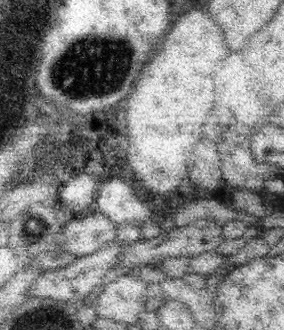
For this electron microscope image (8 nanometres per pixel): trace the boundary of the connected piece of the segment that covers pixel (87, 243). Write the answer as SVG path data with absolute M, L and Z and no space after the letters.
M93 210L75 217L83 217L83 219L75 219L75 221L67 223L67 225L65 225L65 231L63 231L63 235L61 235L61 243L65 245L65 249L67 249L69 253L73 253L73 258L91 255L91 253L105 248L109 243L113 243L113 241L119 242L117 239L118 224L111 221L107 216Z

